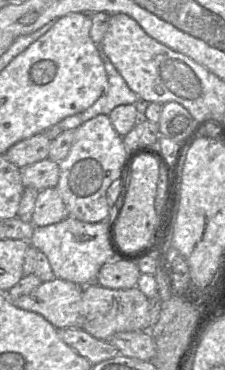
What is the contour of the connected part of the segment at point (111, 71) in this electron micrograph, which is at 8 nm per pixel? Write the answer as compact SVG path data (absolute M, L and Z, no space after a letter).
M101 43L96 45L107 73L108 90L105 95L100 97L85 111L69 116L58 123L64 131L77 129L80 125L98 115L109 115L118 106L127 104L135 105L136 101L141 98L129 88L109 57L105 54Z

